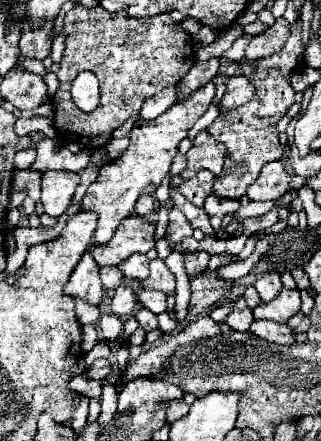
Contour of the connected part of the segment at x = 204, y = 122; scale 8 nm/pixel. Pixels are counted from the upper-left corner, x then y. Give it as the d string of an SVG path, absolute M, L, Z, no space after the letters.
M212 105L212 107L210 107L210 109L196 121L196 125L192 127L190 135L194 137L194 135L198 135L202 129L208 129L208 127L212 125L212 121L214 121L218 115L220 115L220 107L218 107L218 105Z

